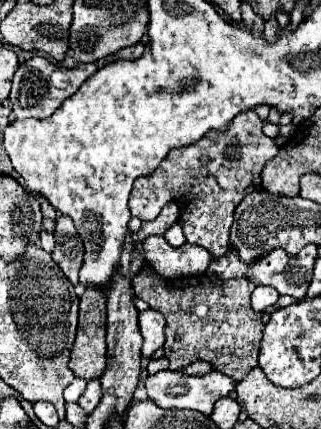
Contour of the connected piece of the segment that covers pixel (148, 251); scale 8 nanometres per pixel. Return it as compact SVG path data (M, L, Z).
M149 236L145 242L135 246L131 256L143 256L153 270L163 278L187 278L205 274L211 258L201 246L183 244L181 248L171 248L163 236Z

